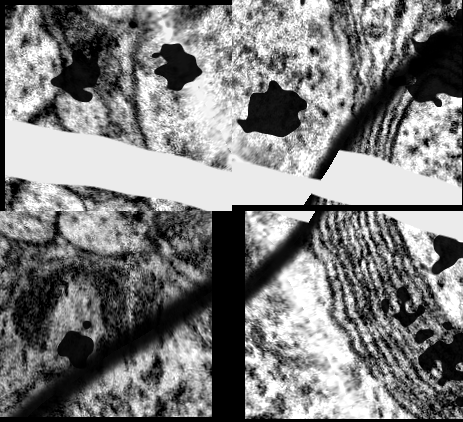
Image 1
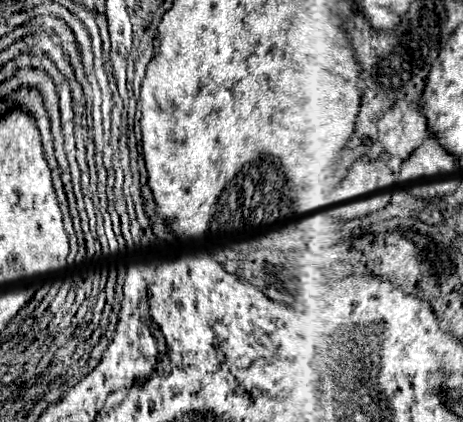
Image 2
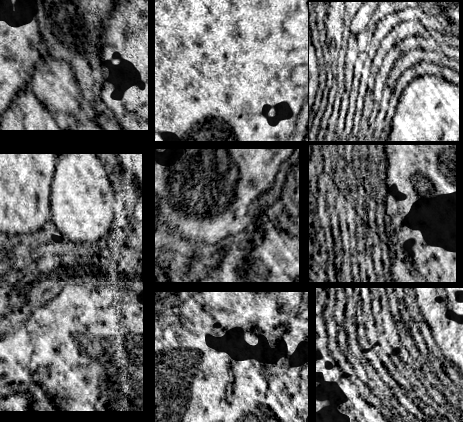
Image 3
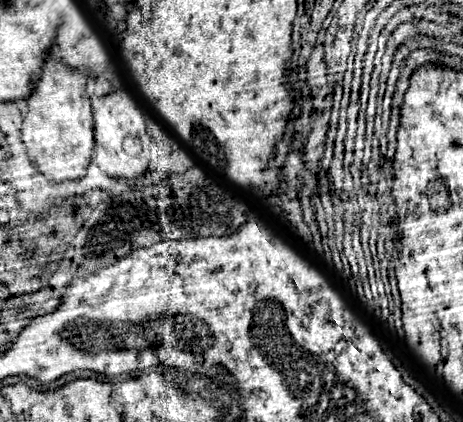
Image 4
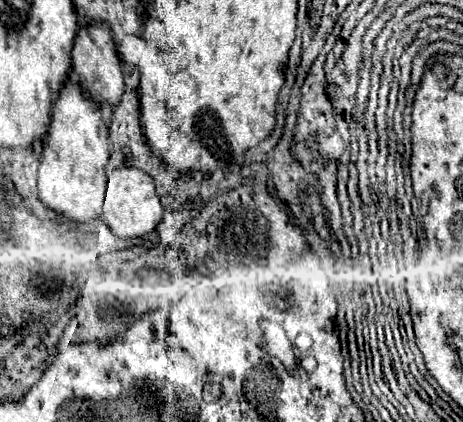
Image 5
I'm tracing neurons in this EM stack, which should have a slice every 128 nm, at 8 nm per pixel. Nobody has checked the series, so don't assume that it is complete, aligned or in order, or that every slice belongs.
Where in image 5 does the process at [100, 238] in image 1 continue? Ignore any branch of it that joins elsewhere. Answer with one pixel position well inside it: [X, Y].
[130, 209]

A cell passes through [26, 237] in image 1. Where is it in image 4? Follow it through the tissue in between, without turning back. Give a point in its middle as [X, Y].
[58, 134]

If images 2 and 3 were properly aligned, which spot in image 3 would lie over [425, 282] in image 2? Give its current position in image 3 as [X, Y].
[34, 300]

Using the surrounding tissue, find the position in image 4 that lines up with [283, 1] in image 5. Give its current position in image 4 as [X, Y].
[278, 2]

